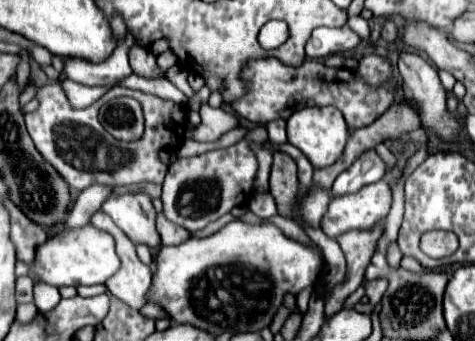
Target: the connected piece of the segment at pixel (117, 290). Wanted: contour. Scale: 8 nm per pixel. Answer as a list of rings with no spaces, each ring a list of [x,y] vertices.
[[[98,209],[90,217],[90,225],[114,237],[116,253],[122,261],[120,269],[106,281],[108,291],[120,301],[124,301],[126,305],[130,305],[132,309],[140,309],[142,305],[146,305],[146,291],[150,289],[150,281],[152,281],[150,267],[140,263],[132,241],[128,241],[128,237],[110,221],[110,217],[102,209]]]

